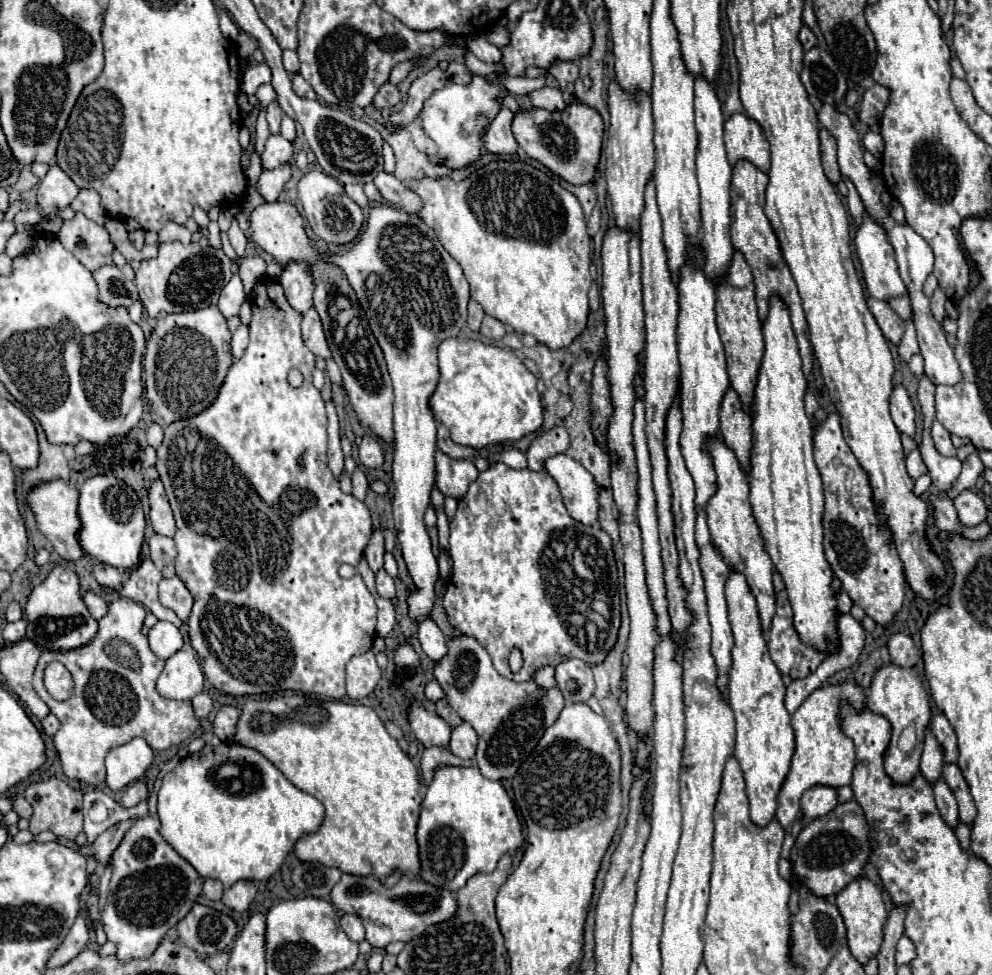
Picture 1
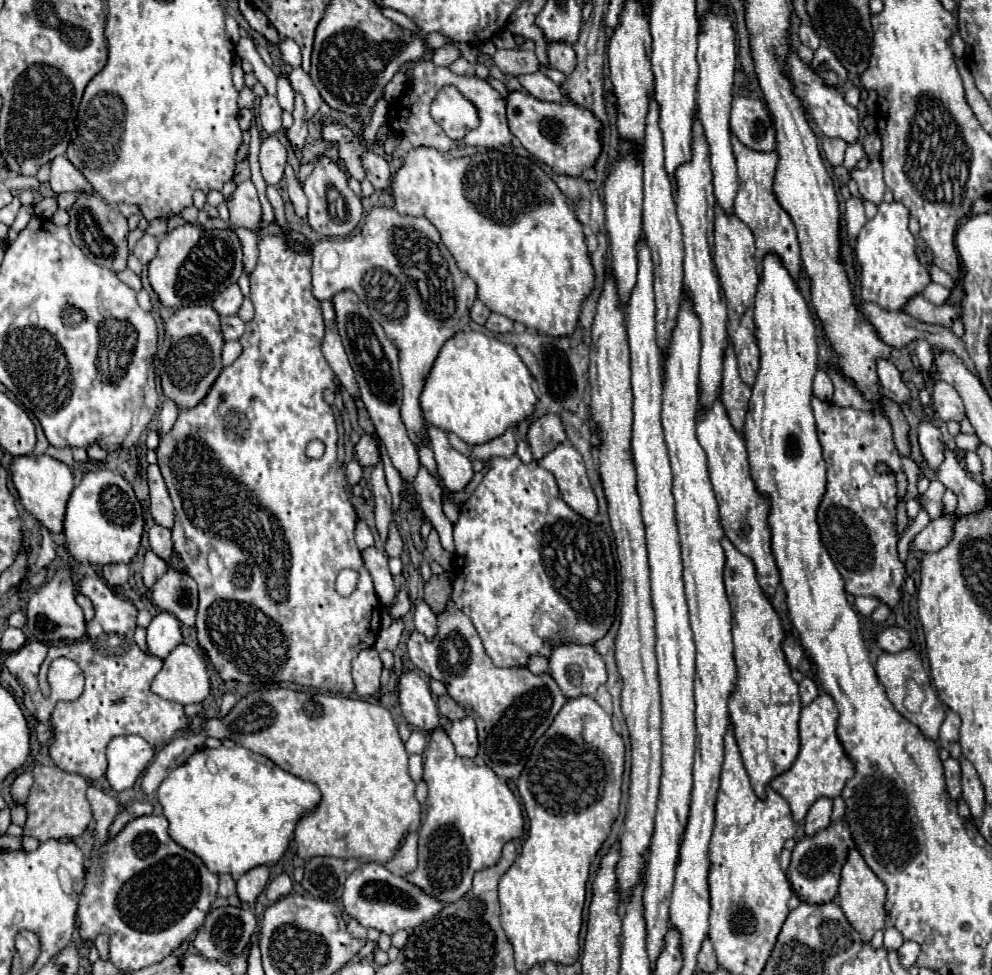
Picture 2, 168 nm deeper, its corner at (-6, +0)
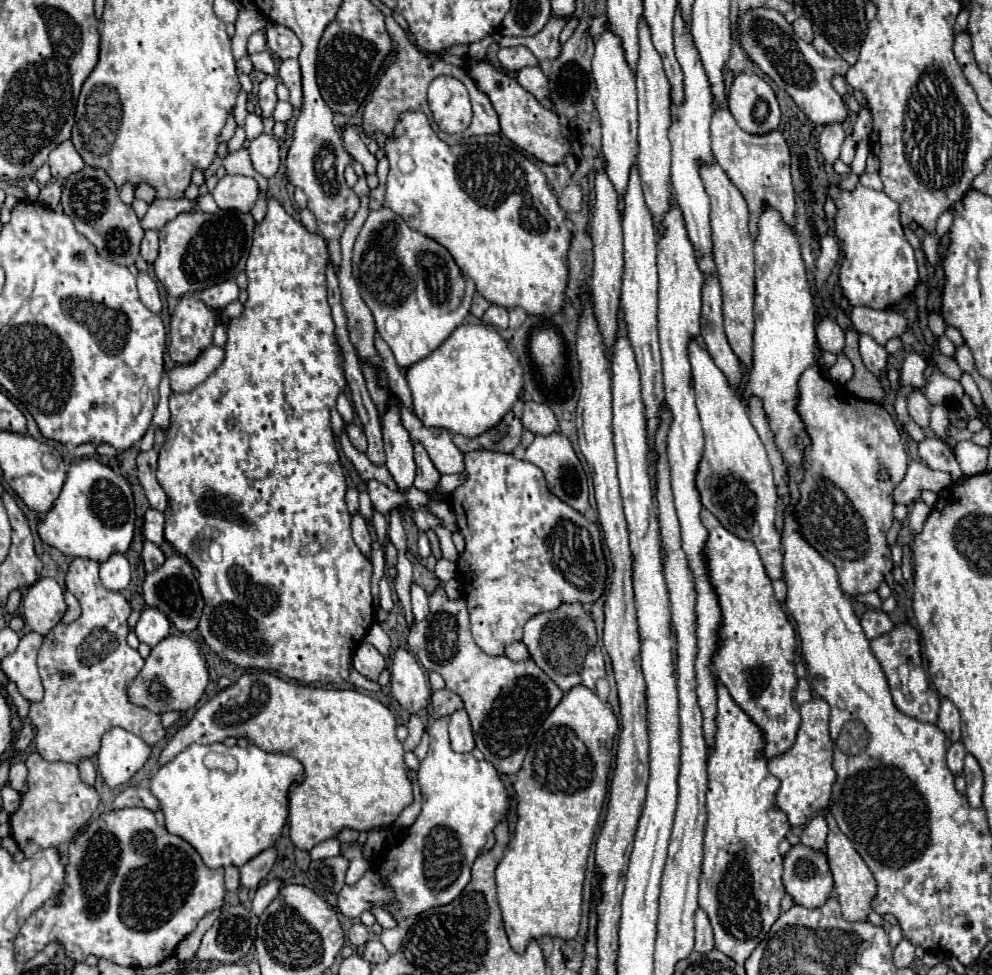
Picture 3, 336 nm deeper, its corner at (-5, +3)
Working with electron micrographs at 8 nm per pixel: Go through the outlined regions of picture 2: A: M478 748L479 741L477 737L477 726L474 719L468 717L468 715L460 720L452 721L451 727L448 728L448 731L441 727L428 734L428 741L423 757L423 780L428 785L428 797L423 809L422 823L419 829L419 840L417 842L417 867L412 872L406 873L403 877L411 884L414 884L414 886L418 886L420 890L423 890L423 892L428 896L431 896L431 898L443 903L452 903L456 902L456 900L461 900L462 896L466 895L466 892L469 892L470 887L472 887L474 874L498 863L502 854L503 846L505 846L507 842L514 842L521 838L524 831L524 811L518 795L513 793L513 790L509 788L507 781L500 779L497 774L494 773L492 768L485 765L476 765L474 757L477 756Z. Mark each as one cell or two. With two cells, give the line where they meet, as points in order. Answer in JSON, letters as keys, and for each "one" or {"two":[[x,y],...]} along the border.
{"A":{"two":[[448,731],[447,736],[455,752],[463,757],[471,757],[473,759]]}}

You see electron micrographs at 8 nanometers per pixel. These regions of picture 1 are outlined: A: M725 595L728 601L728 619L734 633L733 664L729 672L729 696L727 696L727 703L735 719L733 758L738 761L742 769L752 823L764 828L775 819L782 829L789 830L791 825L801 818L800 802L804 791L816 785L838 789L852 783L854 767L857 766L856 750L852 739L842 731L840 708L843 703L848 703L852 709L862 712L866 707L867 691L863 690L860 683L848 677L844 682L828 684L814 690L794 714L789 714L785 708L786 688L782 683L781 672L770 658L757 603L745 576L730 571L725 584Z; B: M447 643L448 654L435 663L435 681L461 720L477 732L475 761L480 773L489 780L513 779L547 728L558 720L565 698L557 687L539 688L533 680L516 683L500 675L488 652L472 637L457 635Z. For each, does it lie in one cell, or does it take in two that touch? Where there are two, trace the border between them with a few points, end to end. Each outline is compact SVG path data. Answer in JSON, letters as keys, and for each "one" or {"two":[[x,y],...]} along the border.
{"A":{"two":[[791,715],[794,750],[789,771],[777,794],[775,818]]},"B":"one"}

